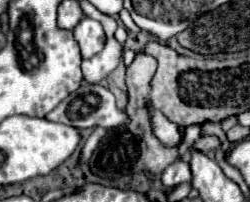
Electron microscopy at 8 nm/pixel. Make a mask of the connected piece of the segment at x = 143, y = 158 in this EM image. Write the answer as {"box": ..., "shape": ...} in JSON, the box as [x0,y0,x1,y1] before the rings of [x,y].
{"box":[89,51,177,179],"shape":[[[139,51],[133,59],[133,63],[127,67],[127,105],[125,105],[125,113],[129,117],[129,123],[123,125],[123,129],[109,129],[105,139],[101,139],[99,147],[95,149],[89,167],[95,175],[101,175],[105,179],[119,179],[121,175],[129,175],[129,173],[151,173],[151,175],[161,175],[163,169],[167,169],[167,165],[171,165],[171,161],[177,159],[177,147],[169,149],[163,147],[163,143],[155,137],[153,129],[151,129],[151,121],[149,121],[149,107],[147,107],[147,93],[149,93],[149,81],[153,77],[157,69],[157,61]]]}

